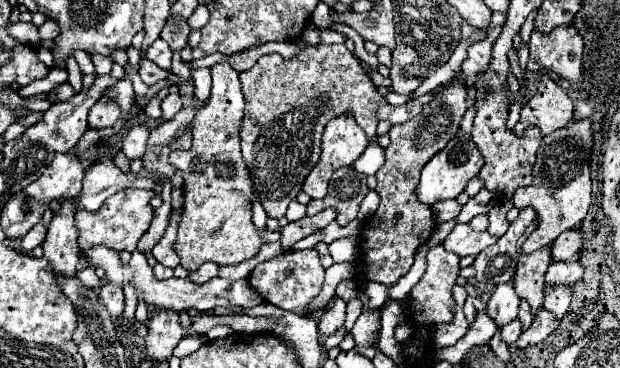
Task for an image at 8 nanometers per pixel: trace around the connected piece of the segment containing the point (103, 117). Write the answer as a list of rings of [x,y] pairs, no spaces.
[[[101,97],[89,111],[89,127],[97,127],[97,129],[111,127],[119,115],[121,115],[121,111],[119,111],[117,103],[109,97]]]

